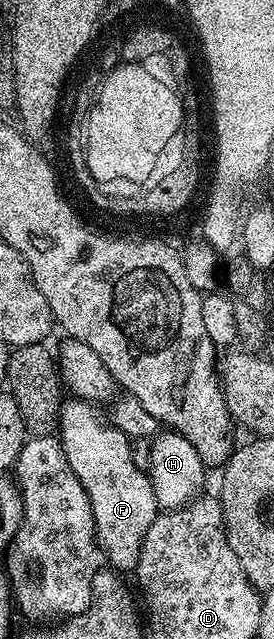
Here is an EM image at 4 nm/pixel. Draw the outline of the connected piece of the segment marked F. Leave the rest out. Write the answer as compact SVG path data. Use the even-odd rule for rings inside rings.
M68 399L60 407L60 428L58 436L60 446L66 455L66 463L78 475L78 483L86 487L86 495L90 495L90 511L94 511L94 531L96 542L100 544L100 552L104 560L113 570L135 570L140 561L140 548L146 539L146 531L150 531L150 523L158 515L158 506L154 499L154 487L145 470L134 463L132 441L129 436L117 429L111 420L100 418L100 413L91 401Z

